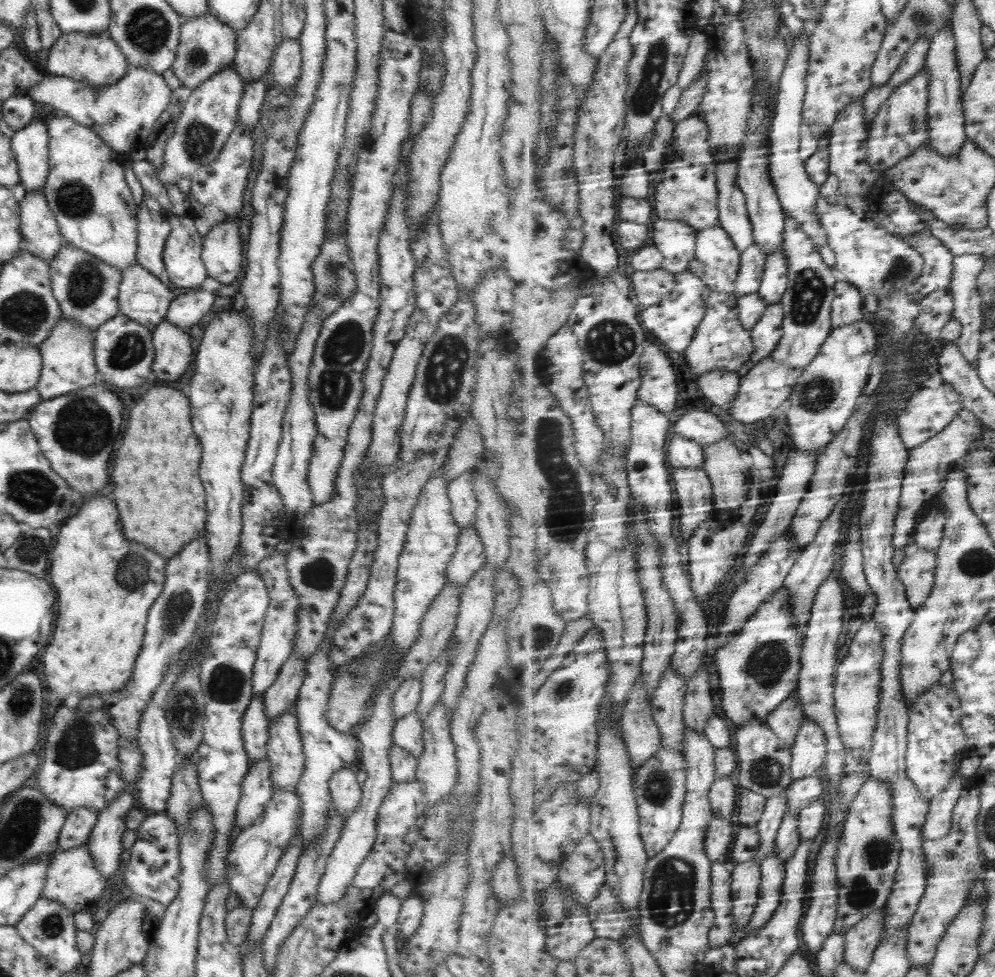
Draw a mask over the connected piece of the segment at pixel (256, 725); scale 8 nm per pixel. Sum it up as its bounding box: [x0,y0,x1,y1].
[242,693,270,765]

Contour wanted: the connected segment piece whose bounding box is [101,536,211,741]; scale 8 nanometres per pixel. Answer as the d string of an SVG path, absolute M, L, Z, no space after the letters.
M204 536L186 543L186 546L167 560L164 588L154 604L150 606L144 642L137 656L132 676L125 684L124 690L104 693L101 696L104 699L102 709L110 715L110 721L120 737L126 737L130 741L138 737L140 717L142 711L146 710L146 705L150 704L152 693L158 690L158 685L169 669L169 665L175 662L182 649L192 642L194 629L198 627L198 619L205 610L209 594L210 568L210 551Z

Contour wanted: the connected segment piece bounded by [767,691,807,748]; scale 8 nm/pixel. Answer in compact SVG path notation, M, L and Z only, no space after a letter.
M796 691L778 709L770 713L770 718L767 721L770 727L778 733L778 737L782 738L786 745L794 748L806 718L802 695Z

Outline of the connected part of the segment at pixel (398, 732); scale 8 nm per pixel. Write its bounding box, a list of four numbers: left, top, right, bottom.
[392,711,424,758]

